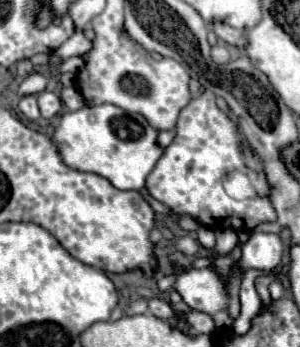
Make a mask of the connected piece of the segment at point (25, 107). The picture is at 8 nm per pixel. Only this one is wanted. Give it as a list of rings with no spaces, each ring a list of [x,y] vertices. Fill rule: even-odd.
[[[31,94],[31,96],[23,96],[21,102],[19,102],[19,110],[29,118],[29,120],[37,120],[41,114],[39,114],[39,108],[37,108],[37,96]]]

